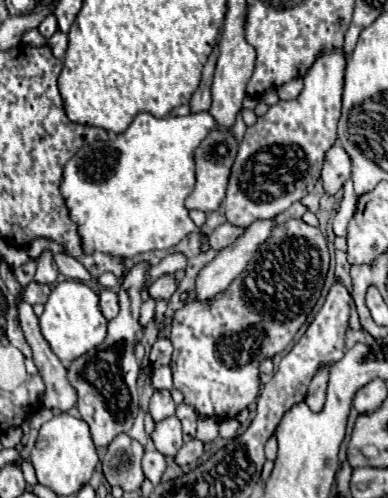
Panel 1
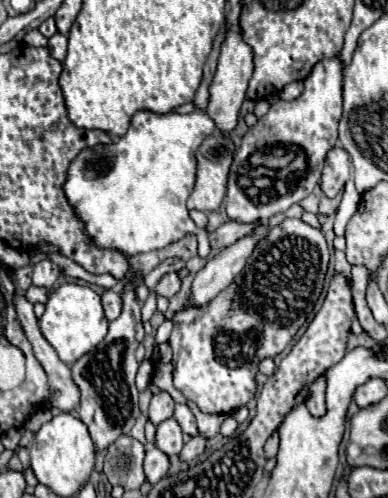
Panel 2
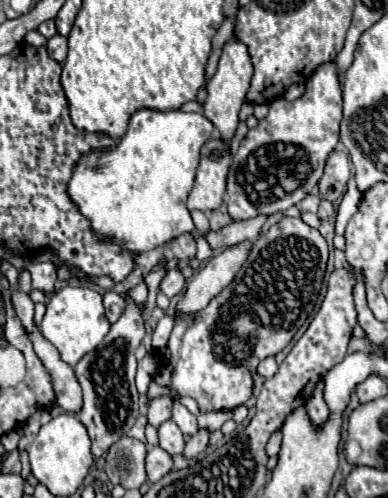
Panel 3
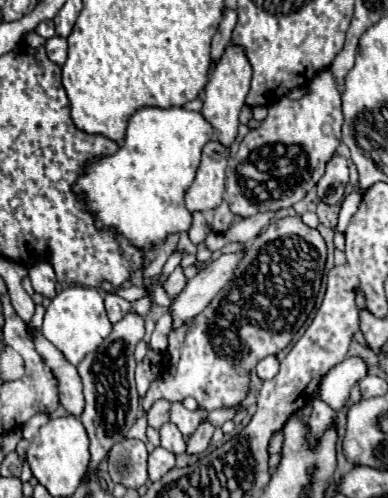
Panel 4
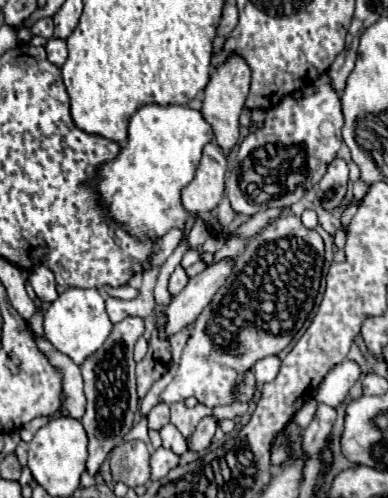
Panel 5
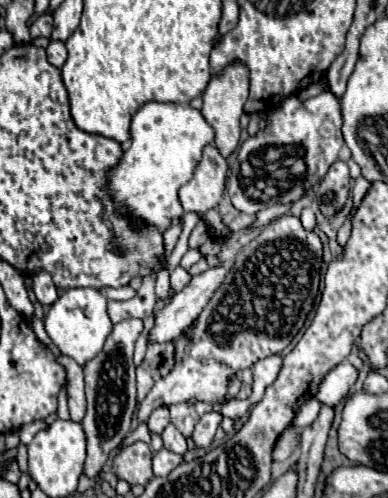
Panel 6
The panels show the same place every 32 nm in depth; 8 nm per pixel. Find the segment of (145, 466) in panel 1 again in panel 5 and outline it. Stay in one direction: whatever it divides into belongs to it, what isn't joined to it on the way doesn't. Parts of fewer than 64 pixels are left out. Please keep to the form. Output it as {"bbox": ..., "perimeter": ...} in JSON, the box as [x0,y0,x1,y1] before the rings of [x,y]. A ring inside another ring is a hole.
{"bbox":[150,448,180,480],"perimeter":[[[158,448],[152,452],[150,458],[150,468],[152,468],[152,480],[164,478],[172,468],[176,468],[180,462],[180,456],[176,456],[174,452],[168,452],[166,448]]]}

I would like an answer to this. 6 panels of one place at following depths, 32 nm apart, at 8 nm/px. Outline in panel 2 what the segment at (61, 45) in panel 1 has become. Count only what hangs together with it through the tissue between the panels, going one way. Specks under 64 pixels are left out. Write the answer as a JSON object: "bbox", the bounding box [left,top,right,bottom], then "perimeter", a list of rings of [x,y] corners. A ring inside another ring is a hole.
{"bbox":[48,32,68,62],"perimeter":[[[56,32],[56,36],[52,36],[52,38],[48,40],[50,56],[56,58],[58,62],[64,62],[64,56],[66,56],[66,44],[68,44],[68,38],[62,36],[60,32]]]}

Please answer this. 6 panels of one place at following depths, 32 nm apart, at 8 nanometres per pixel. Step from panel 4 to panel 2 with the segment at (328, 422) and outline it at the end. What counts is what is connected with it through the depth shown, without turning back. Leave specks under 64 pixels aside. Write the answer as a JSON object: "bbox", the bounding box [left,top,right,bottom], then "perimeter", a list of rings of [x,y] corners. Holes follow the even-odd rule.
{"bbox":[306,376,326,418],"perimeter":[[[320,376],[320,378],[310,386],[310,398],[306,400],[306,406],[308,406],[310,414],[316,416],[316,418],[324,416],[324,412],[326,412],[324,388],[326,388],[326,380],[324,380],[324,376]]]}

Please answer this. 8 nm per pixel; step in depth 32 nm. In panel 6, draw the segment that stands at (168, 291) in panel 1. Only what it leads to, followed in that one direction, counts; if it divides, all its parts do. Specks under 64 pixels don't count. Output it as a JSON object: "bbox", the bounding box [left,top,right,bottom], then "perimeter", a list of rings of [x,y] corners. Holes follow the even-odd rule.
{"bbox":[170,266,192,292],"perimeter":[[[176,266],[176,268],[172,270],[172,274],[170,274],[170,286],[172,286],[174,292],[182,290],[190,280],[192,280],[192,276],[190,276],[182,266]]]}

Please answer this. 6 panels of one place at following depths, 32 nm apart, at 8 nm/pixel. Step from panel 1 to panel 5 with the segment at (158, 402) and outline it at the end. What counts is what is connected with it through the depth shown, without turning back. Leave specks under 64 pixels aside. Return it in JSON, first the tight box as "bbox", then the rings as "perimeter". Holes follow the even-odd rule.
{"bbox":[148,404,170,432],"perimeter":[[[158,404],[156,408],[152,408],[152,412],[148,414],[148,428],[160,432],[160,428],[164,428],[164,424],[170,422],[170,412],[168,412],[168,404]]]}

